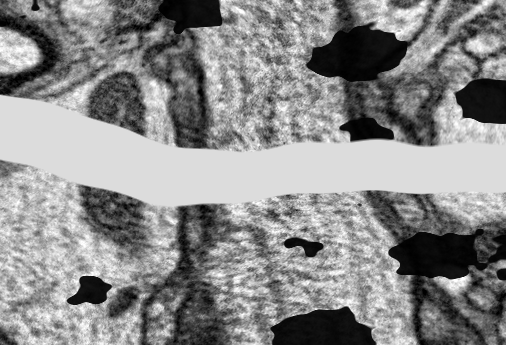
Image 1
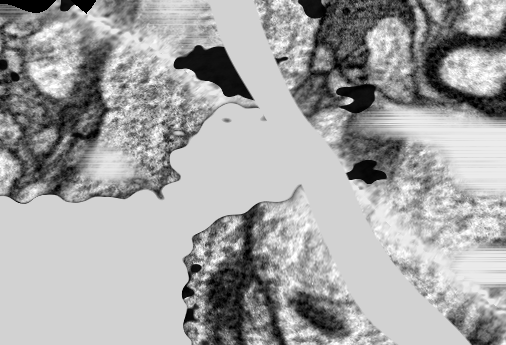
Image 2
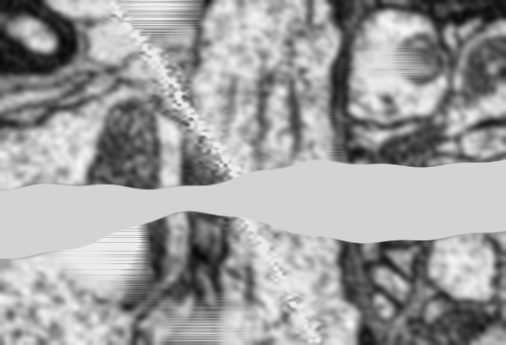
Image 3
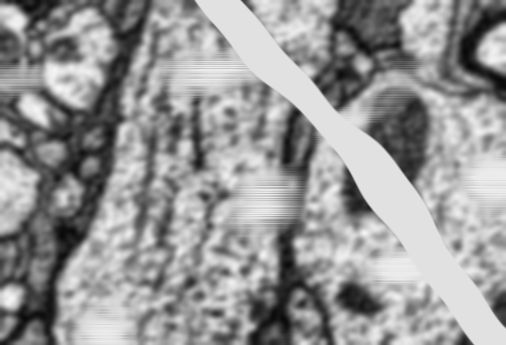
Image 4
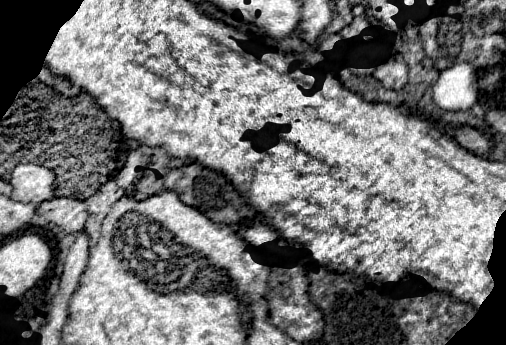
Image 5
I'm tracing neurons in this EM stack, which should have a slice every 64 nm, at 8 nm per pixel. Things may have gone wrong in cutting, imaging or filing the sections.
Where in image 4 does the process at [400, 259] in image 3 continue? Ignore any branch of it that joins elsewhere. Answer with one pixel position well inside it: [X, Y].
[52, 155]

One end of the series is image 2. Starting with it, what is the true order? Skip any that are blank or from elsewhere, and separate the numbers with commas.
2, 4, 1, 5, 3

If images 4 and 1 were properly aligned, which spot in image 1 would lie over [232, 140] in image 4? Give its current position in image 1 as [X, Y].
[244, 103]

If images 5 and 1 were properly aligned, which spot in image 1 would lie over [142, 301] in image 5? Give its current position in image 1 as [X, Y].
[71, 218]

